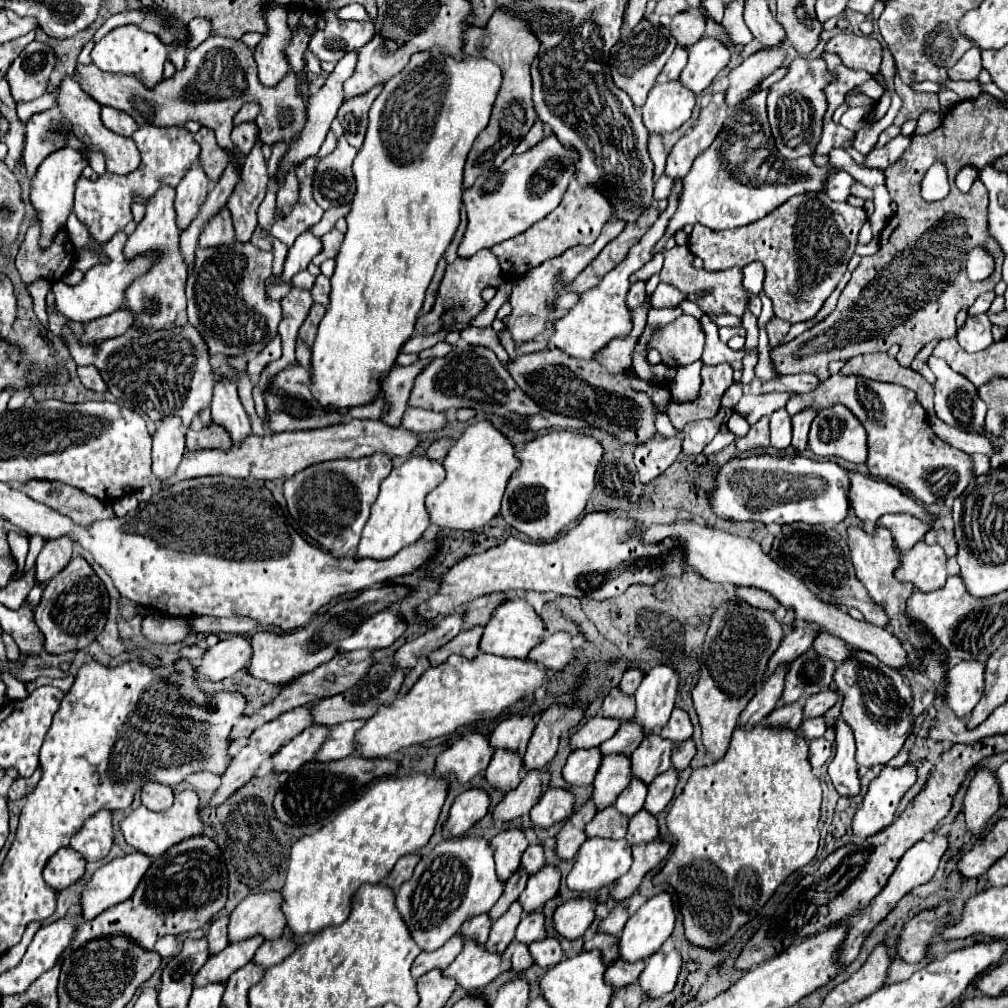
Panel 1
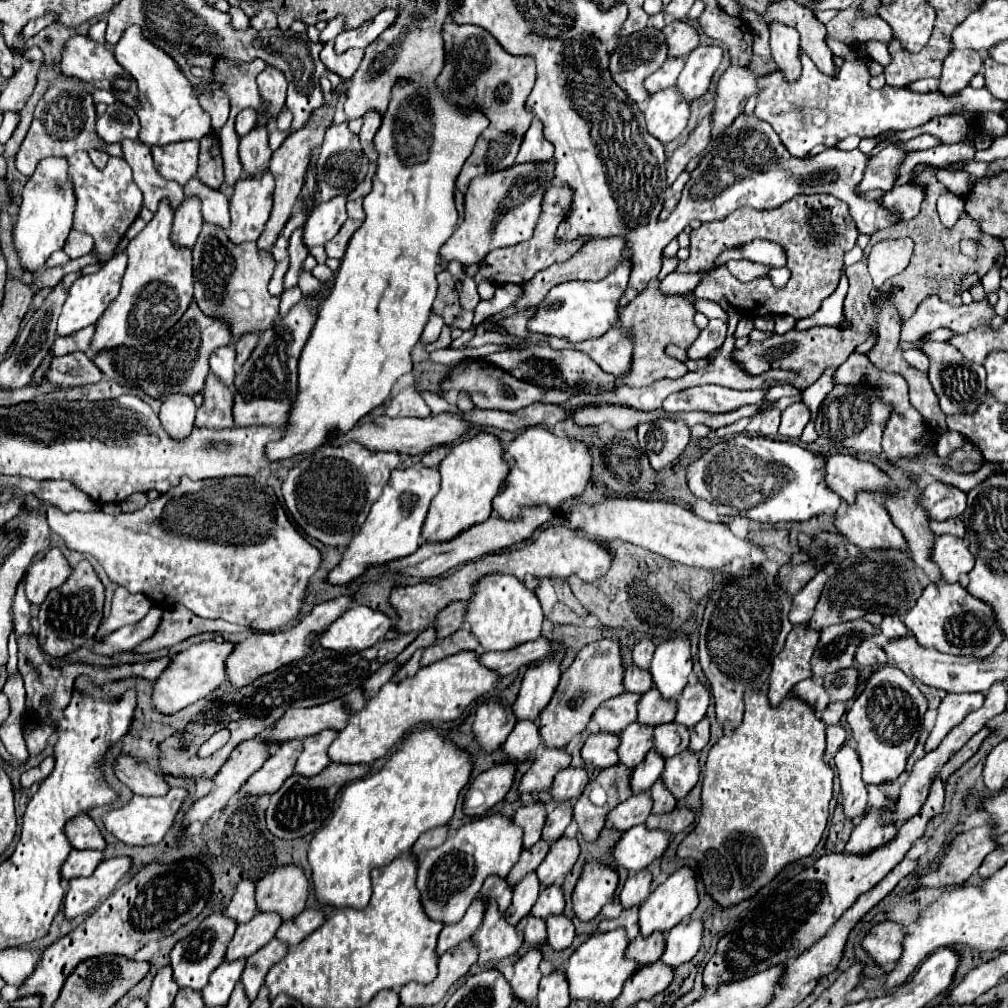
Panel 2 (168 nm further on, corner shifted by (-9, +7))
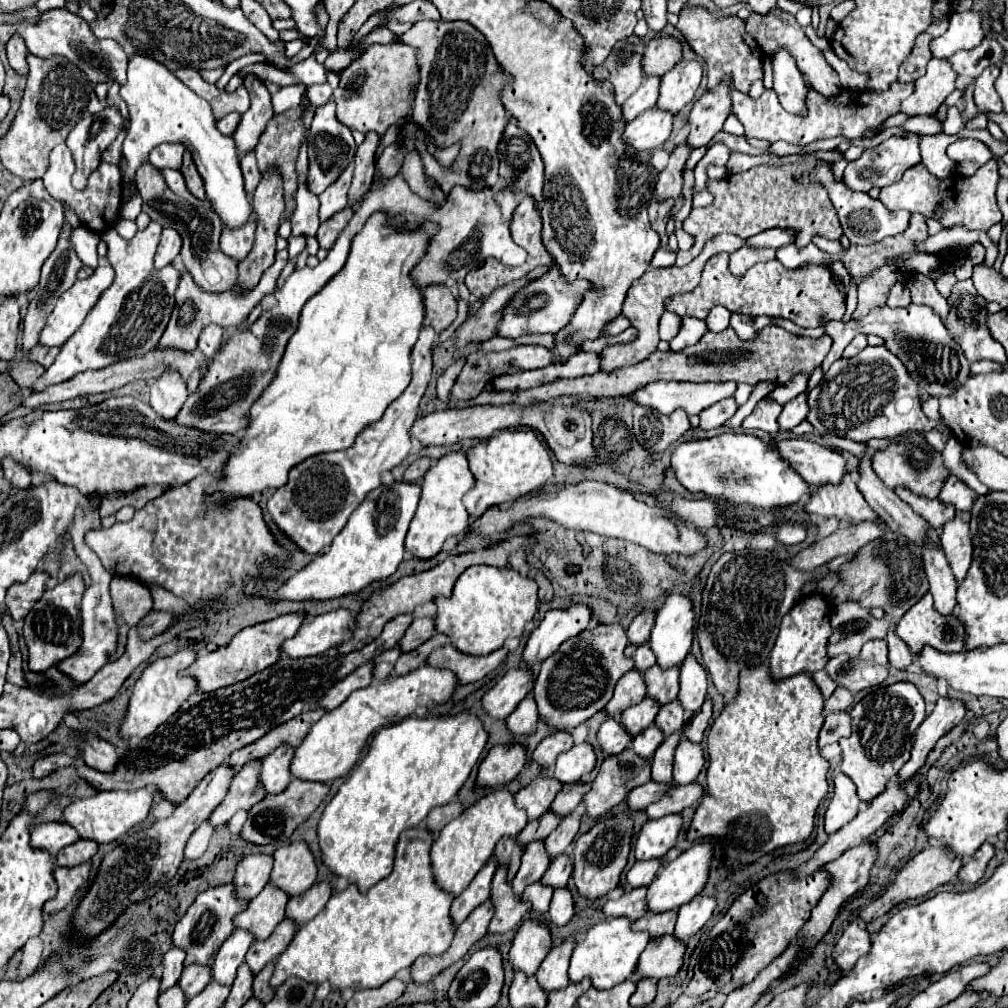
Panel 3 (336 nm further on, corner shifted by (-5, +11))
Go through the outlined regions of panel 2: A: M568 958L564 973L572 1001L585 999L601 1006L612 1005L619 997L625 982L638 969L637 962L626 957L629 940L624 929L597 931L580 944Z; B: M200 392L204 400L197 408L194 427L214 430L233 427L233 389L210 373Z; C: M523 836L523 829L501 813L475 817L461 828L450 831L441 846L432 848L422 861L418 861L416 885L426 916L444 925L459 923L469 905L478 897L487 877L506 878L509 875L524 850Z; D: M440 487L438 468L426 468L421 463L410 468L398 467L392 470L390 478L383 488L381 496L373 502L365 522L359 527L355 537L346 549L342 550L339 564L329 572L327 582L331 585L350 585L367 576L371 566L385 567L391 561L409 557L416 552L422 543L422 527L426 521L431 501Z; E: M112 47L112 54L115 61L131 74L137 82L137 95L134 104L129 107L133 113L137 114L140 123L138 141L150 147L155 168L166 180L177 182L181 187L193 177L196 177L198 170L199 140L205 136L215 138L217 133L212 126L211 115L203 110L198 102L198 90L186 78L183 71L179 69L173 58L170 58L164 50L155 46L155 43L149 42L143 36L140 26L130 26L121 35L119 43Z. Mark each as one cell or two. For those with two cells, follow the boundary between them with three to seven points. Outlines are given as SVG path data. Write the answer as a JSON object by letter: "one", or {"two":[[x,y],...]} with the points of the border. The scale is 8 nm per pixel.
{"A":"one","B":"one","C":"one","D":"one","E":{"two":[[197,141],[185,139],[150,147]]}}

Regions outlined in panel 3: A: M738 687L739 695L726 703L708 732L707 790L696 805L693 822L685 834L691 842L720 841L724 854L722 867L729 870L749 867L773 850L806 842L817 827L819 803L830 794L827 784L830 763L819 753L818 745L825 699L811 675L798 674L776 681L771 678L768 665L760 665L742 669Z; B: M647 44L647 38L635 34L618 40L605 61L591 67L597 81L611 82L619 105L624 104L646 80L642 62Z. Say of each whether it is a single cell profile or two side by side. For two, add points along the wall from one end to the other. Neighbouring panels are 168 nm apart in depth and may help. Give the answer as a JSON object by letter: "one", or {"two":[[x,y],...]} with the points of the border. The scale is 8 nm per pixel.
{"A":"one","B":"one"}

